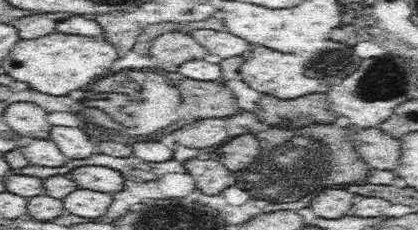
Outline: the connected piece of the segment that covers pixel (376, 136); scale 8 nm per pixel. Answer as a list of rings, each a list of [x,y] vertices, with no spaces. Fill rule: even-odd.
[[[380,126],[356,130],[354,150],[370,168],[395,170],[400,161],[400,139],[383,131]]]

